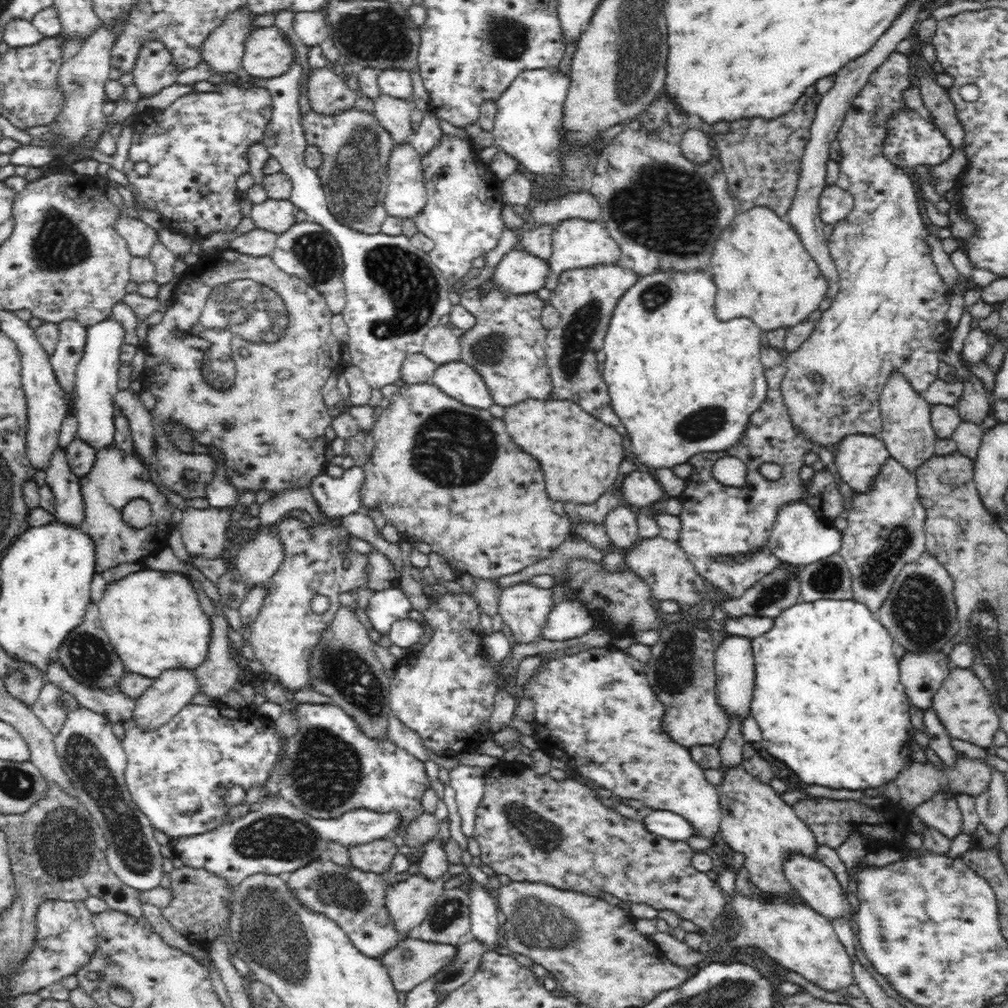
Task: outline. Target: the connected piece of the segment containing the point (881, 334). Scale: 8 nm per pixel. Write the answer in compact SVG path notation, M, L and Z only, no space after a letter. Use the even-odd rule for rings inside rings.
M894 51L869 76L837 132L843 157L839 160L836 185L853 196L852 212L834 225L827 240L831 259L839 274L839 291L820 320L815 322L810 338L805 338L800 348L785 353L787 372L781 384L784 405L794 429L817 447L840 445L848 433L878 436L882 428L879 398L891 374L898 370L908 379L914 391L921 394L937 379L938 354L945 349L941 346L946 344L944 340L950 327L947 322L950 292L932 262L931 248L925 239L928 228L922 222L922 214L914 198L914 184L910 176L890 163L883 153L886 119L900 109L907 109L900 94L910 86L910 82L910 60L905 54Z

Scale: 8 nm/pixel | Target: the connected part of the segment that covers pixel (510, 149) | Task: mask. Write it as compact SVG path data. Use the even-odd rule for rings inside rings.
M558 68L522 71L495 101L494 135L500 150L515 158L522 171L535 176L558 176L558 128L570 88L570 77Z

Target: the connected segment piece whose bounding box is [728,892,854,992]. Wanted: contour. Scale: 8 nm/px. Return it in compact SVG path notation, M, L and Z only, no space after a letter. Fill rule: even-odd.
M737 892L732 893L732 896L729 897L728 904L740 918L740 932L734 938L732 944L734 948L742 946L760 948L770 956L772 961L776 961L777 964L785 969L792 970L792 972L798 972L808 982L828 992L835 992L854 985L853 961L849 957L849 953L846 952L845 945L834 933L832 922L816 913L806 904L792 906L788 903L774 903L767 899L758 901L756 896L744 897L738 895Z

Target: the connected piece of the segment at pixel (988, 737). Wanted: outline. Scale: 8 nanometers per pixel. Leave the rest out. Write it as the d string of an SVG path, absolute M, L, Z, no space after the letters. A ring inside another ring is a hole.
M958 667L950 669L942 686L934 694L932 708L952 739L966 741L983 749L993 746L992 738L1001 728L1001 720L993 707L989 692L971 669Z

